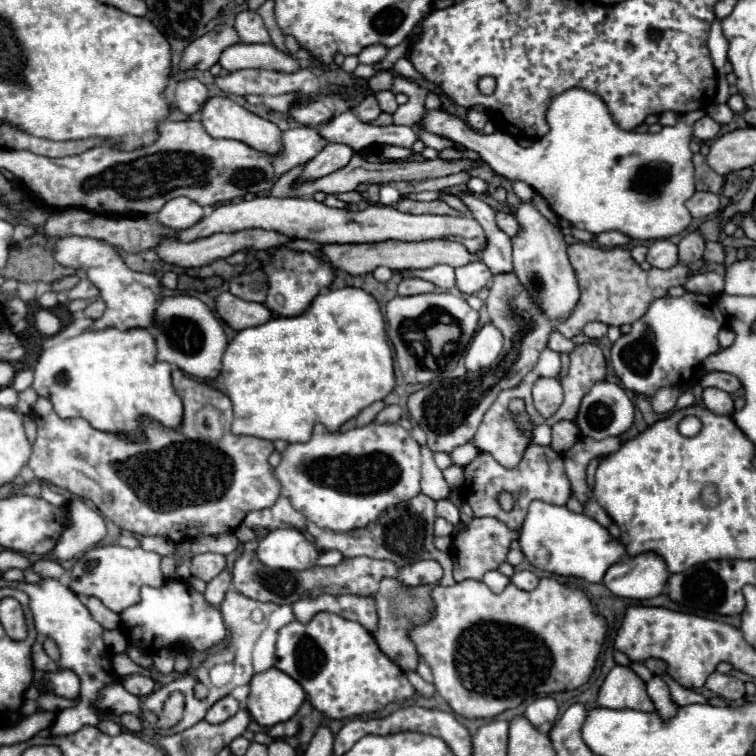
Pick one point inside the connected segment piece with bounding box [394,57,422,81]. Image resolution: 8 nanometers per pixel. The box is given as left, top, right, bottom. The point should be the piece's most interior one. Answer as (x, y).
(403, 67)

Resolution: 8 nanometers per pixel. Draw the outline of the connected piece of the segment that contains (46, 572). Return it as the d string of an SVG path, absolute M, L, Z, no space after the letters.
M44 557L44 559L38 559L38 561L34 563L34 571L36 571L42 579L46 579L46 577L58 579L58 577L64 573L64 567L62 567L58 561L54 561L54 559L50 559L50 557Z

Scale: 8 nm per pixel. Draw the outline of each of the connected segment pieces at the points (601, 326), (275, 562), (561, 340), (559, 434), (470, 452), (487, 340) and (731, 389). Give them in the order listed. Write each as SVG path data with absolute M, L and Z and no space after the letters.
M588 323L586 327L584 327L584 335L586 337L590 337L590 339L600 339L602 335L606 335L606 331L608 331L608 325L606 323Z
M274 529L258 541L258 559L272 569L310 569L316 565L316 547L296 529Z
M554 331L548 339L548 347L556 353L570 353L574 349L574 343L570 339L566 339L564 335L560 335L558 331Z
M560 421L552 427L550 447L556 453L564 453L564 451L568 451L568 447L572 447L572 443L576 443L578 437L580 437L580 431L578 431L574 421Z
M466 443L466 445L462 445L462 447L456 447L456 449L450 453L450 457L452 457L454 465L466 467L468 463L472 463L472 459L476 459L478 453L480 453L480 451L478 451L478 447L476 447L474 443Z
M486 323L468 345L466 369L478 371L492 365L492 361L500 355L502 345L504 345L504 337L500 335L500 331L492 323Z
M706 373L700 381L702 387L718 387L726 393L736 393L742 385L738 381L738 377L730 375L730 373Z

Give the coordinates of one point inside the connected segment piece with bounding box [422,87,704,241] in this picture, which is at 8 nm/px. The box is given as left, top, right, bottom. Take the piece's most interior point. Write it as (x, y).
(599, 177)

